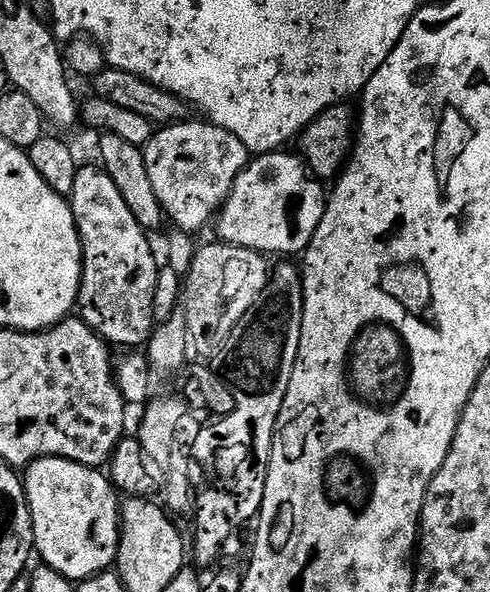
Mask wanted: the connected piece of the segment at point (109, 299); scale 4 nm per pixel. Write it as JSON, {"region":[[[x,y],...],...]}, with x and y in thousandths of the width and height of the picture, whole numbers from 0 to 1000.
{"region":[[[169,277],[161,284],[155,309],[139,328],[167,405],[167,481],[157,520],[165,541],[218,578],[290,586],[318,554],[314,493],[327,443],[314,436],[300,389],[269,363],[245,316],[214,285],[192,279]]]}

